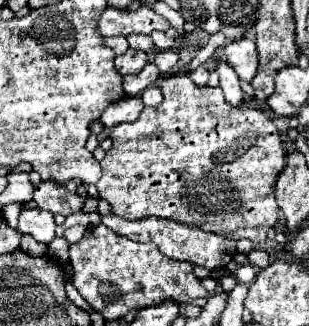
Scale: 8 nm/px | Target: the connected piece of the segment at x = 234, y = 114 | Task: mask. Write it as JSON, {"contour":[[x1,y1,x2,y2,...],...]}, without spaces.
{"contour":[[186,75,164,77,156,85,162,89,162,103,158,107,144,107,136,121,120,123,110,131,112,147,100,161,102,177,96,183,98,197,106,199,112,213,124,219,156,215,234,241,264,241,268,229,274,227,280,217,274,183,286,165,286,151,282,149,274,121,260,109,228,105,220,87,194,85]]}

